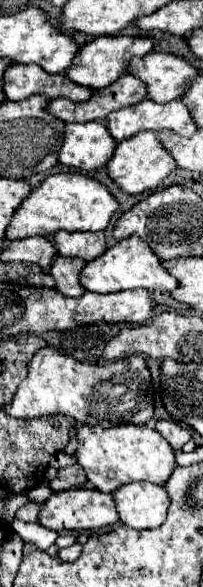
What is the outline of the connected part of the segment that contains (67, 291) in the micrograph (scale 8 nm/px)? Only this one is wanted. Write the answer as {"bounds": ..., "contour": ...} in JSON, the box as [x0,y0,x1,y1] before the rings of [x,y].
{"bounds":[49,256,85,298],"contour":[[[57,256],[49,274],[55,278],[55,288],[65,294],[65,296],[73,296],[79,298],[85,294],[81,282],[79,282],[79,274],[85,268],[85,260],[81,258],[71,258],[71,256]]]}

